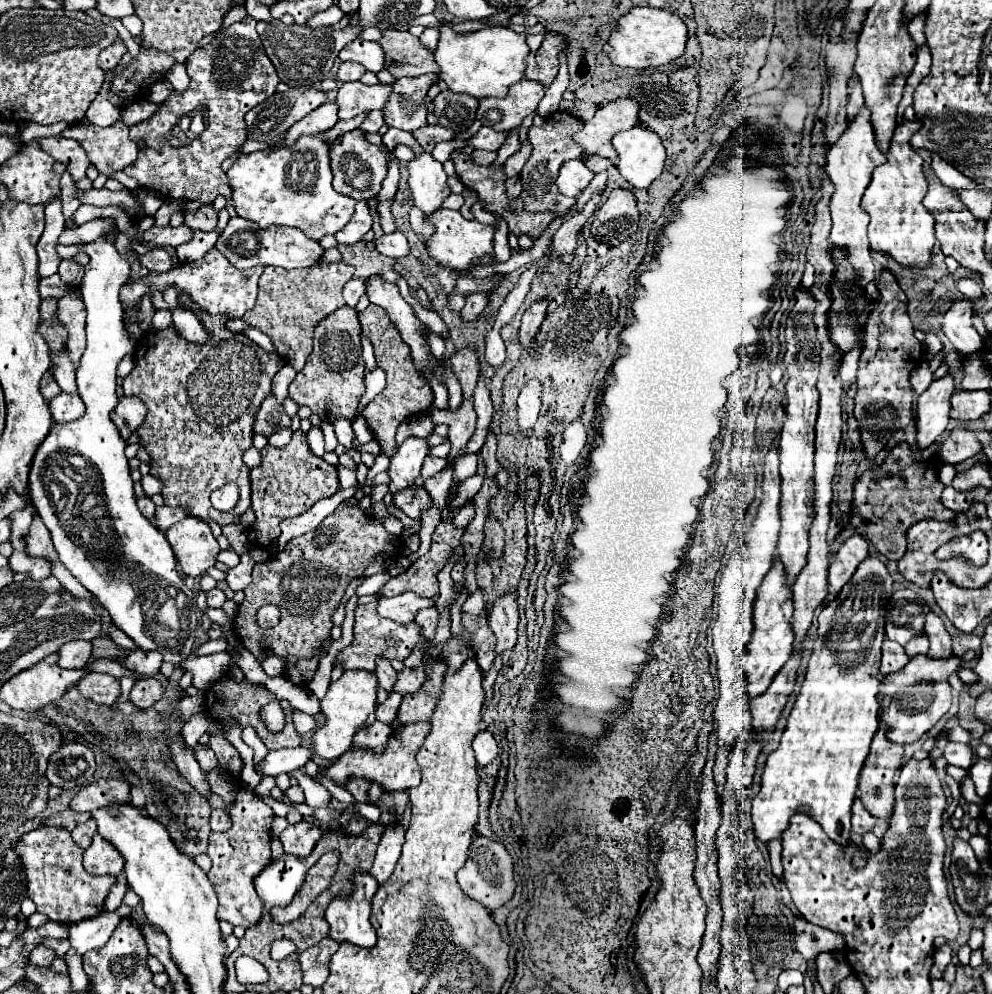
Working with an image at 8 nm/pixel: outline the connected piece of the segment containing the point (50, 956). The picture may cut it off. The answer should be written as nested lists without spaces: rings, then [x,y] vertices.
[[[38,945],[38,947],[30,953],[30,961],[32,961],[34,965],[38,965],[38,967],[50,967],[50,963],[54,961],[54,957],[56,957],[54,949],[48,949],[48,947],[44,947],[44,945]]]

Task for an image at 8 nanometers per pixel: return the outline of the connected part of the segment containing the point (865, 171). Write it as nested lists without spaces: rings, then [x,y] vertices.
[[[862,105],[858,115],[848,121],[844,133],[830,147],[826,159],[828,159],[826,171],[828,171],[828,177],[834,185],[834,193],[830,199],[830,211],[832,211],[832,223],[834,223],[832,233],[830,233],[830,243],[842,245],[848,249],[850,263],[852,263],[856,275],[862,277],[860,287],[864,287],[874,279],[874,263],[870,257],[870,243],[866,237],[866,227],[868,227],[870,215],[862,209],[860,201],[862,201],[866,185],[870,183],[874,167],[882,165],[882,161],[886,161],[886,155],[878,147],[876,131],[874,131],[872,121],[870,121],[870,109],[866,105]]]

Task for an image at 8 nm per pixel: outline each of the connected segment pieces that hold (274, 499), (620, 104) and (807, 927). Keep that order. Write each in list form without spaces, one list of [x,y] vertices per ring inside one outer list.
[[[296,431],[286,447],[264,447],[260,451],[262,463],[250,471],[252,483],[252,509],[256,513],[256,523],[248,529],[250,543],[266,547],[270,539],[280,535],[278,523],[284,517],[296,517],[310,509],[318,499],[330,497],[338,491],[338,473],[334,465],[310,453],[306,435]]]
[[[616,99],[598,107],[596,115],[584,123],[584,127],[572,135],[582,147],[584,155],[606,157],[616,163],[616,151],[610,143],[614,133],[630,129],[638,123],[638,103],[634,99]]]
[[[794,915],[794,945],[802,953],[802,957],[808,963],[808,973],[812,977],[814,973],[814,957],[822,951],[836,951],[844,949],[844,937],[838,937],[832,931],[826,931],[824,927],[816,927],[810,921],[806,921],[802,915]]]

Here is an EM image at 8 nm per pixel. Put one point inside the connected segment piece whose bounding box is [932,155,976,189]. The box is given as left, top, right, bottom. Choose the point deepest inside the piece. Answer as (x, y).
(944, 171)

